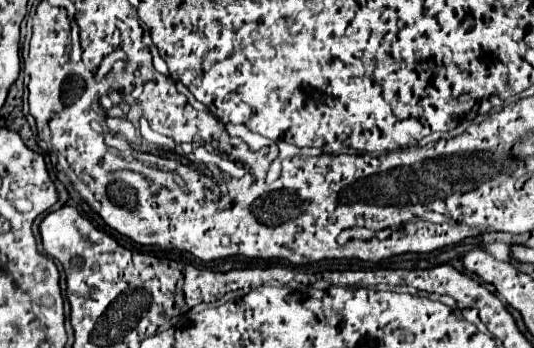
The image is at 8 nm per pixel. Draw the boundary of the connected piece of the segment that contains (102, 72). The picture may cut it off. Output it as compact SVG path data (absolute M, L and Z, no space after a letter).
M114 51L110 55L105 56L102 62L100 63L96 74L94 75L95 79L96 80L103 79L108 74L108 72L112 69L115 62L119 59L121 58L116 58L116 51Z

